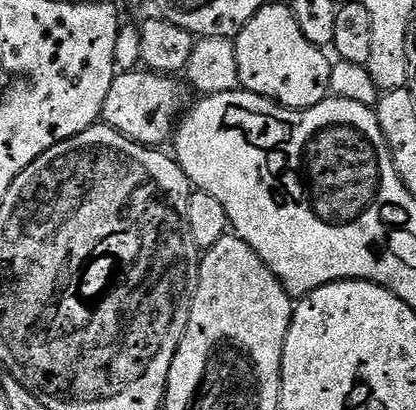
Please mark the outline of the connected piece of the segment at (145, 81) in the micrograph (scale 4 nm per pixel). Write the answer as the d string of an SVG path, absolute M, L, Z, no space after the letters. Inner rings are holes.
M140 72L141 74L118 73L111 84L111 92L107 92L107 100L103 104L101 113L104 125L118 130L124 138L130 138L132 142L138 142L140 146L150 148L161 148L174 137L175 131L187 110L185 102L186 87L176 77L152 72Z

